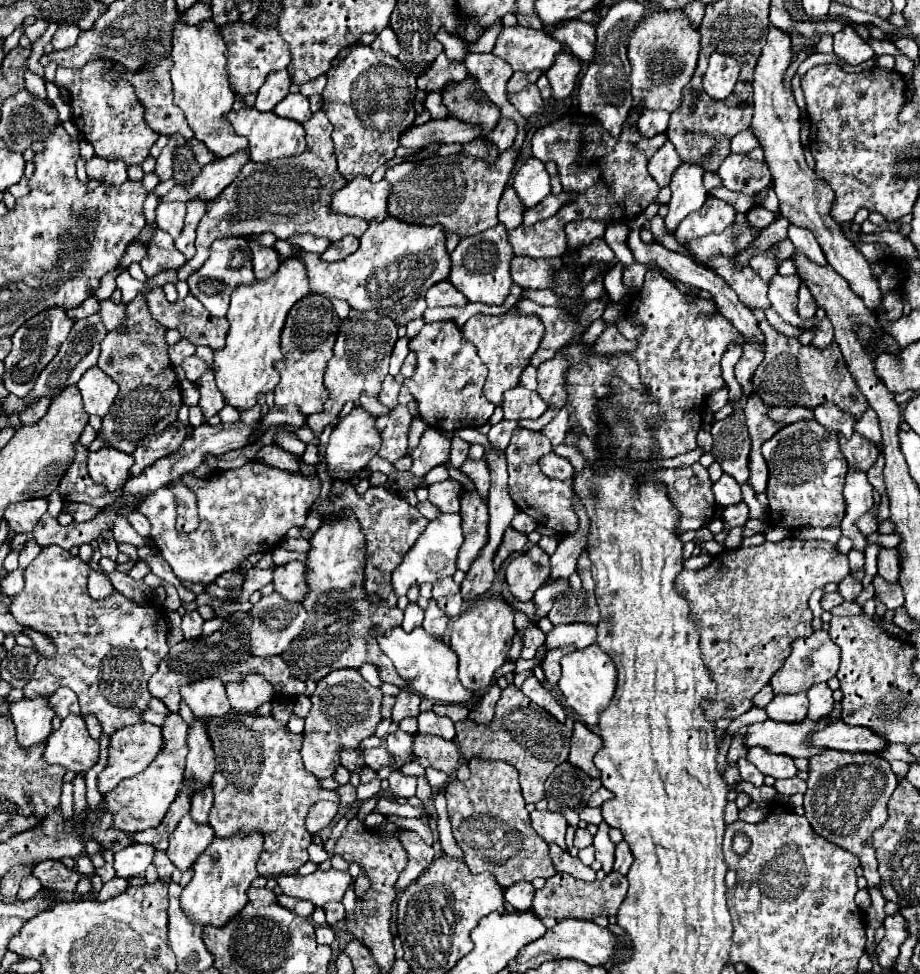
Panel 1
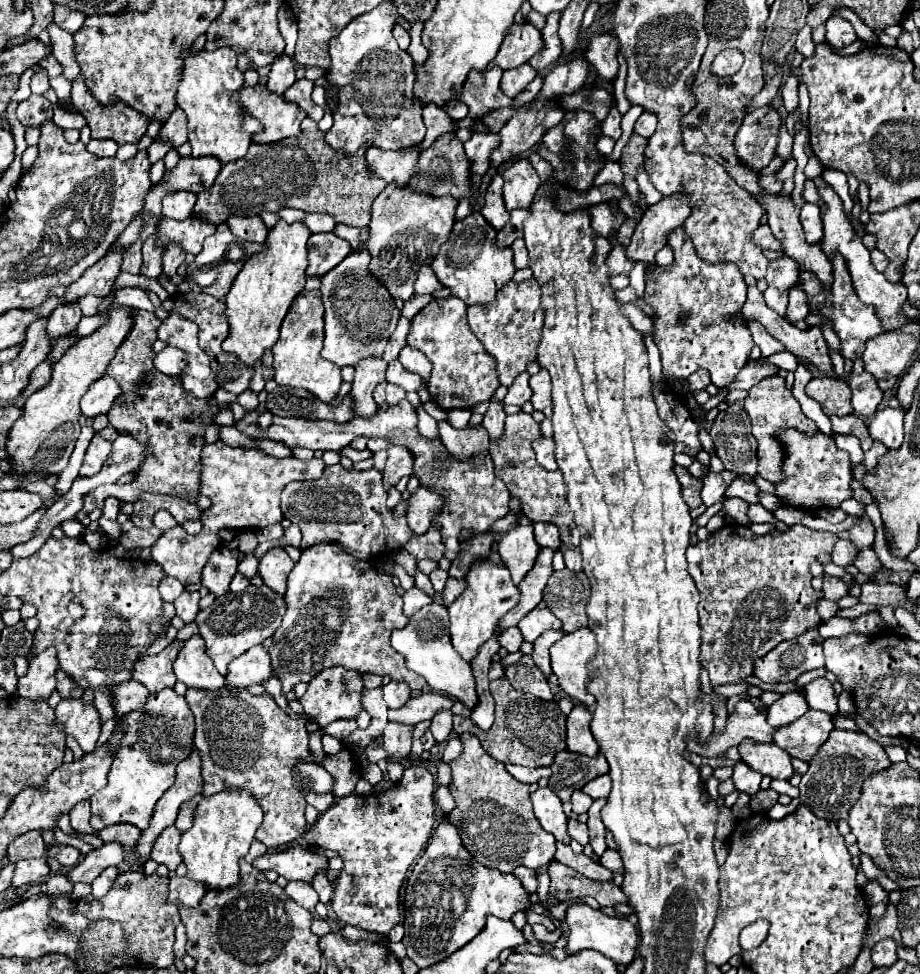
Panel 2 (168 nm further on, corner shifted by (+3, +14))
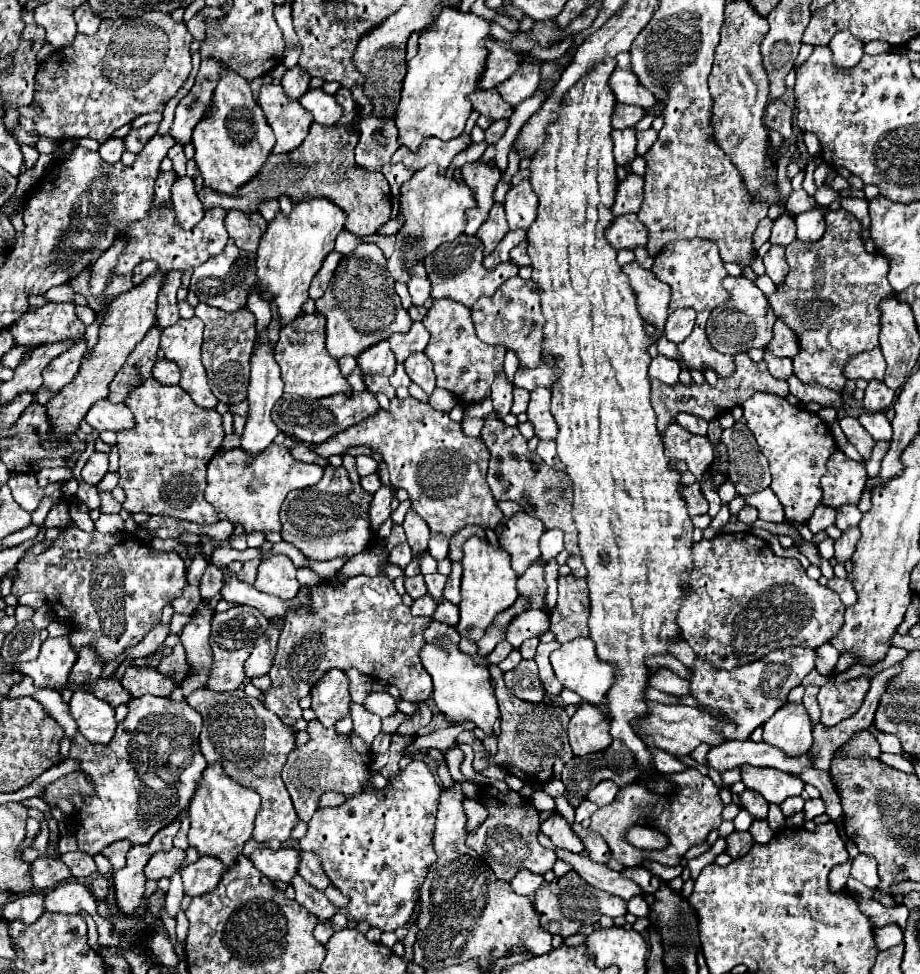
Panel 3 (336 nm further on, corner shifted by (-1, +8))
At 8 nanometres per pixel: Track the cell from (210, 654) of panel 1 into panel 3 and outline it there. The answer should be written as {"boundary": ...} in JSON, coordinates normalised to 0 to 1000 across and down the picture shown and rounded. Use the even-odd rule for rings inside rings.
{"boundary":[[[139,685],[133,695],[135,707],[139,707],[146,716],[154,716],[159,711],[172,716],[185,716],[187,709],[193,705],[189,697],[176,693],[167,685]]]}

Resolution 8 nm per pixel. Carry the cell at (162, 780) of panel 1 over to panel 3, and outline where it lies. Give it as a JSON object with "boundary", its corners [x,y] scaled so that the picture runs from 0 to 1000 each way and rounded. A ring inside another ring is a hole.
{"boundary":[[[157,714],[139,722],[139,736],[133,742],[128,742],[126,755],[117,765],[96,763],[93,759],[89,759],[87,753],[80,757],[76,777],[89,781],[87,790],[93,792],[104,806],[102,818],[78,820],[80,841],[85,843],[83,861],[87,874],[104,878],[115,868],[128,861],[139,861],[146,868],[159,868],[176,849],[180,849],[187,841],[191,841],[198,833],[204,831],[213,806],[224,790],[222,777],[207,769],[207,761],[215,761],[217,746],[220,746],[220,736],[202,720]]]}

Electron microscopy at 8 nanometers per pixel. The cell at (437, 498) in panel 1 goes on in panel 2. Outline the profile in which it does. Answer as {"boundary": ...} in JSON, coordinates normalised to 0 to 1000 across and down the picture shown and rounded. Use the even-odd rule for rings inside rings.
{"boundary":[[[454,500],[454,504],[443,512],[441,535],[450,547],[463,547],[467,543],[470,527],[480,521],[480,510],[472,508],[472,504]]]}

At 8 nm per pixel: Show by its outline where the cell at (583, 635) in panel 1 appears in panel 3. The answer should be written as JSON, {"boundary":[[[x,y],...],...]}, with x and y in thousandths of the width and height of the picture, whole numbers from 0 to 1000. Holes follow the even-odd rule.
{"boundary":[[[576,625],[576,627],[570,627],[559,633],[559,638],[552,644],[550,656],[559,664],[565,664],[572,656],[591,652],[596,648],[596,644],[598,644],[598,631],[589,625],[585,625],[585,627]]]}

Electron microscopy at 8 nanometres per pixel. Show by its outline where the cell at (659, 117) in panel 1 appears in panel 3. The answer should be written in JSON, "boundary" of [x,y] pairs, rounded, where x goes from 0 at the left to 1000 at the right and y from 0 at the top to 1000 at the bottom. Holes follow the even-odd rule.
{"boundary":[[[702,132],[702,134],[691,134],[691,143],[693,143],[693,151],[691,151],[691,157],[693,159],[700,159],[707,149],[713,145],[713,134],[711,132]]]}

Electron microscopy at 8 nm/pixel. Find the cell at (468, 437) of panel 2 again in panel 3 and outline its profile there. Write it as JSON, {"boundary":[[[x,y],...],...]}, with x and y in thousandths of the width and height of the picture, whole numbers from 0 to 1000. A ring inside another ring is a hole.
{"boundary":[[[507,430],[507,432],[502,434],[504,447],[509,447],[509,449],[522,449],[522,445],[524,445],[524,434],[526,434],[526,430]]]}

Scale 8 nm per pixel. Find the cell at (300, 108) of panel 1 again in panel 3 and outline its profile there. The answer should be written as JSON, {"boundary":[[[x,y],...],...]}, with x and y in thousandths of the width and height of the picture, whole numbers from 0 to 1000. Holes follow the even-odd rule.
{"boundary":[[[337,91],[333,98],[328,98],[326,108],[339,116],[343,126],[350,128],[365,128],[367,122],[372,120],[372,110],[365,106],[365,102],[350,91]]]}

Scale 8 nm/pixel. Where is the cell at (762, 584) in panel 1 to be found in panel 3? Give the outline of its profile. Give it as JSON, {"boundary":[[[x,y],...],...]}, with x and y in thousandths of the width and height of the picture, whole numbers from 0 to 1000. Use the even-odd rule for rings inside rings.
{"boundary":[[[780,547],[776,553],[767,555],[763,553],[761,557],[754,557],[752,560],[752,566],[754,566],[754,586],[752,586],[752,592],[750,592],[750,603],[752,603],[752,609],[750,613],[746,615],[746,619],[741,619],[739,623],[739,629],[737,629],[737,642],[741,646],[741,654],[746,656],[746,660],[754,666],[754,670],[761,675],[761,677],[767,677],[770,681],[776,681],[776,685],[807,685],[811,681],[817,681],[820,677],[826,677],[828,672],[835,672],[837,668],[841,666],[850,666],[850,664],[859,664],[859,662],[874,662],[874,664],[880,664],[880,666],[887,666],[896,660],[900,660],[917,642],[917,619],[911,615],[911,609],[902,607],[900,603],[893,603],[889,597],[883,597],[878,590],[876,590],[876,584],[872,584],[870,576],[863,574],[863,572],[846,572],[837,560],[817,549],[817,547]]]}

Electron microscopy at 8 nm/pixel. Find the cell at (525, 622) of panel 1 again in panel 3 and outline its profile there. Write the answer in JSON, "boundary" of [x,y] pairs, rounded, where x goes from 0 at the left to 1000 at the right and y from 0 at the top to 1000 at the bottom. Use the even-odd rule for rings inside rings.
{"boundary":[[[543,658],[543,660],[539,662],[539,666],[530,672],[530,679],[537,681],[537,683],[541,683],[543,679],[548,679],[548,677],[554,672],[557,666],[559,666],[559,664],[557,664],[552,658]]]}

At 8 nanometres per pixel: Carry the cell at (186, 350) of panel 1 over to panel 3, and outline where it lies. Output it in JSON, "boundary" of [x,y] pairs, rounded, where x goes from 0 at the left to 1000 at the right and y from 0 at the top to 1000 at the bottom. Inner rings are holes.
{"boundary":[[[209,325],[209,328],[196,328],[193,332],[180,336],[176,340],[176,352],[174,352],[174,358],[178,360],[180,369],[187,369],[196,375],[196,381],[198,381],[198,387],[196,387],[196,397],[207,403],[209,412],[217,418],[224,418],[224,420],[230,420],[235,418],[237,410],[230,406],[228,401],[228,395],[226,395],[226,389],[224,389],[224,379],[217,371],[217,354],[220,354],[220,338],[222,338],[222,332],[215,328],[215,325]]]}

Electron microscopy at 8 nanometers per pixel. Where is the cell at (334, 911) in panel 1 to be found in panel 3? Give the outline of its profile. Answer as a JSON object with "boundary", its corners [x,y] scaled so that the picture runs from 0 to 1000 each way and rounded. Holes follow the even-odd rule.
{"boundary":[[[328,874],[328,884],[326,884],[326,900],[333,902],[333,907],[337,907],[339,911],[346,913],[354,913],[359,909],[359,902],[354,900],[354,896],[350,894],[350,886],[348,882],[339,876],[339,874]]]}

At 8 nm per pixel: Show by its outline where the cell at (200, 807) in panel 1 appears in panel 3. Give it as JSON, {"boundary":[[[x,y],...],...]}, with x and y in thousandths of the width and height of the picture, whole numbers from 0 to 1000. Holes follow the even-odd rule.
{"boundary":[[[204,839],[198,841],[198,849],[193,853],[193,857],[189,859],[189,870],[196,870],[196,872],[204,872]]]}

